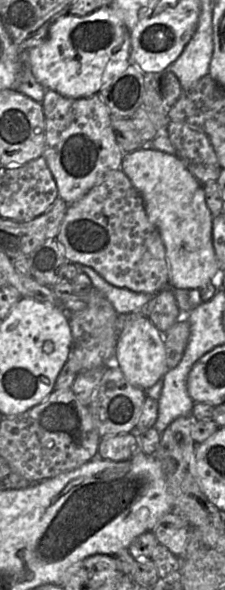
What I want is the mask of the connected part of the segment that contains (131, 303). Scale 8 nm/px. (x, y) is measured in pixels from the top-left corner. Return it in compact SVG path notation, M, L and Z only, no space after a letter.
M76 263L75 265L80 272L88 275L93 287L105 295L118 314L142 312L155 295L114 286L102 278L92 267L79 263Z

